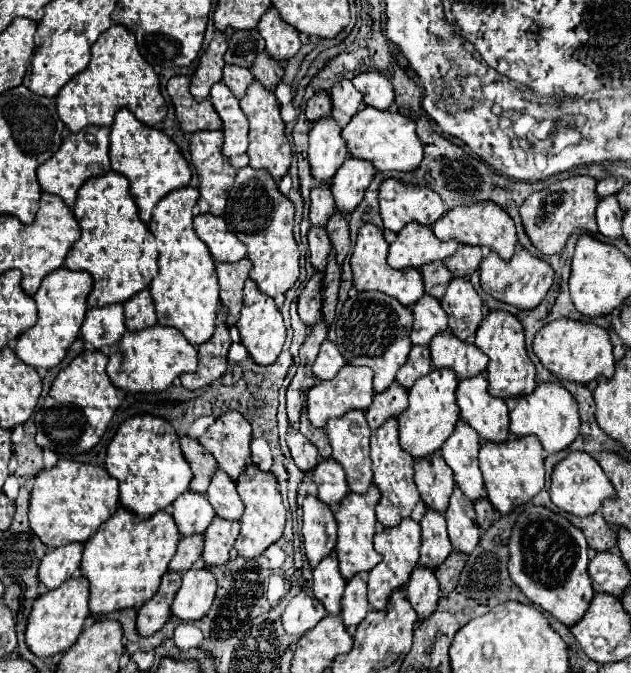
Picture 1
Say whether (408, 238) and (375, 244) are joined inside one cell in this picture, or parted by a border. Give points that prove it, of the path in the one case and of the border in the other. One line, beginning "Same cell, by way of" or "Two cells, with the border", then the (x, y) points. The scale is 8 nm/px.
Two cells, with the border (389, 245), (387, 261), (388, 264), (394, 270), (416, 269), (420, 271)

